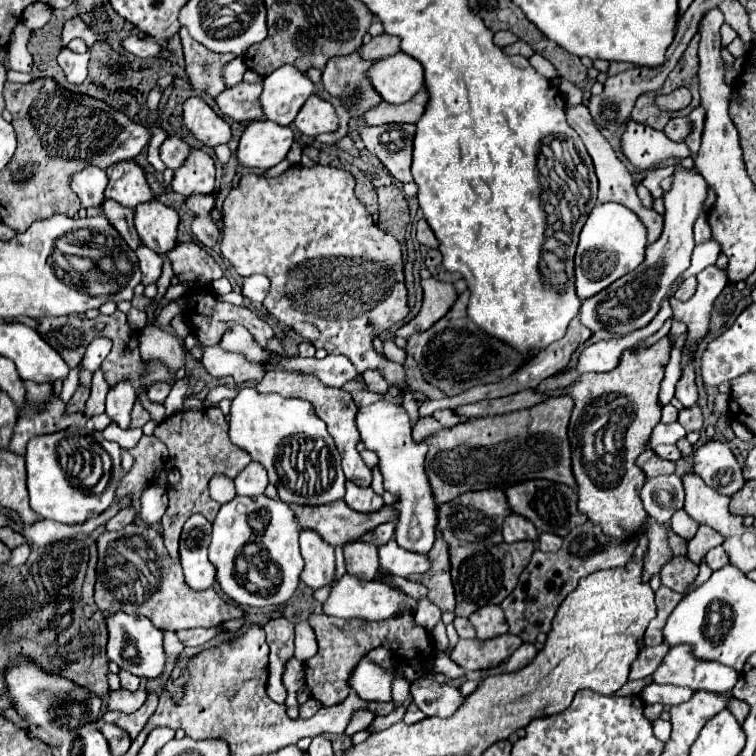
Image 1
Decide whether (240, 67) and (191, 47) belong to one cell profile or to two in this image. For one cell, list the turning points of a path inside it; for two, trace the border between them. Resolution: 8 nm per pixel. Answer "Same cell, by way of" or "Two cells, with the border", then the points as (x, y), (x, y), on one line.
Two cells, with the border (225, 89), (225, 84), (222, 80), (223, 65), (226, 65), (228, 62), (231, 62), (232, 60), (234, 60), (234, 58), (237, 57)

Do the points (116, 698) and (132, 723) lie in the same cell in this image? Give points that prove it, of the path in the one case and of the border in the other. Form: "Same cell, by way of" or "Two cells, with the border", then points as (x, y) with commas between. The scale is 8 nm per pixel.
Two cells, with the border (107, 711), (136, 712), (146, 701), (147, 692)

